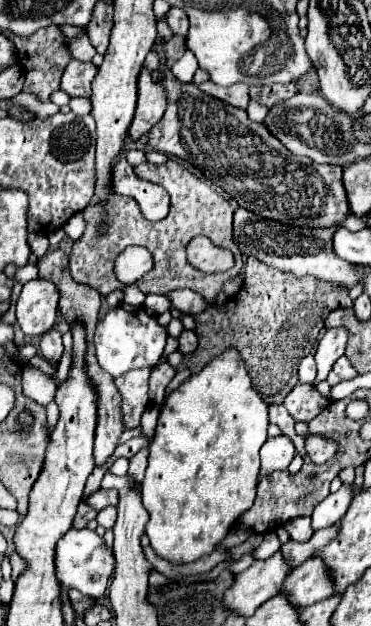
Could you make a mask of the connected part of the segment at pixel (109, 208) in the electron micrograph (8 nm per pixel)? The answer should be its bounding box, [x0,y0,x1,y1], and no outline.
[70,160,242,304]

